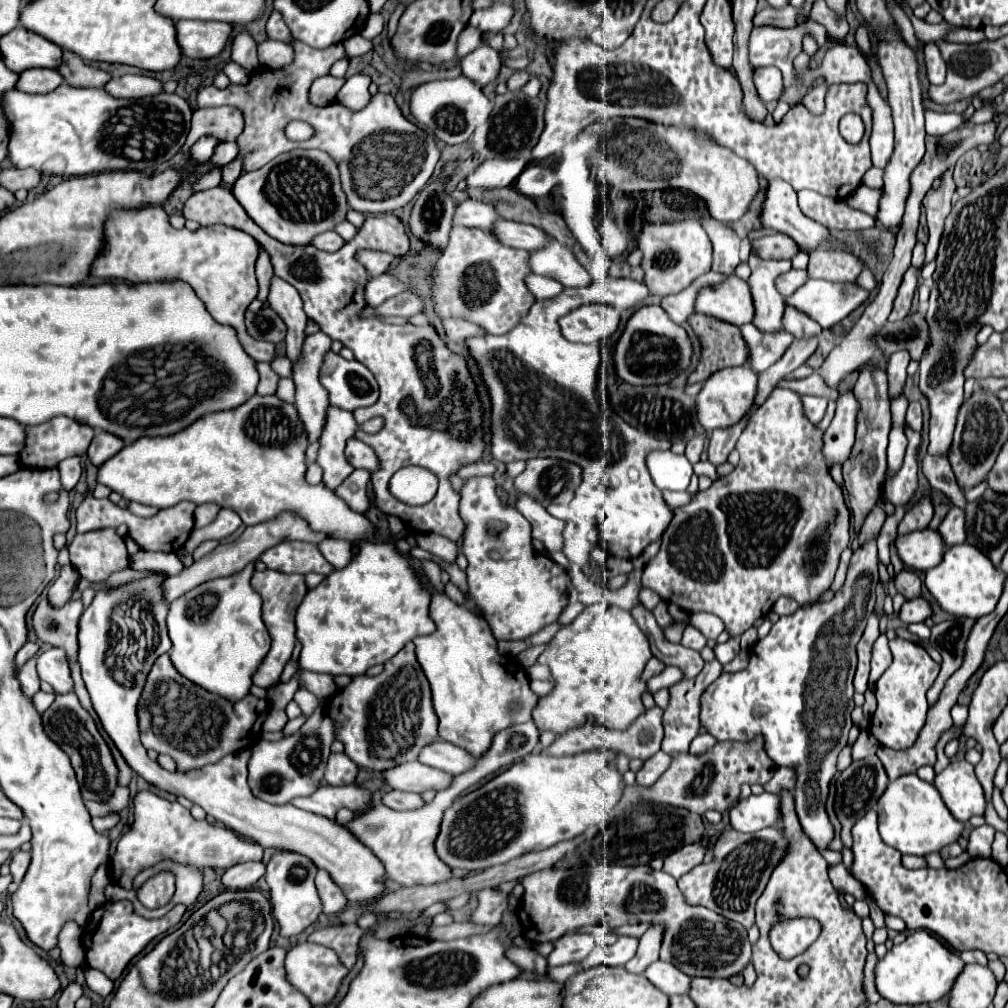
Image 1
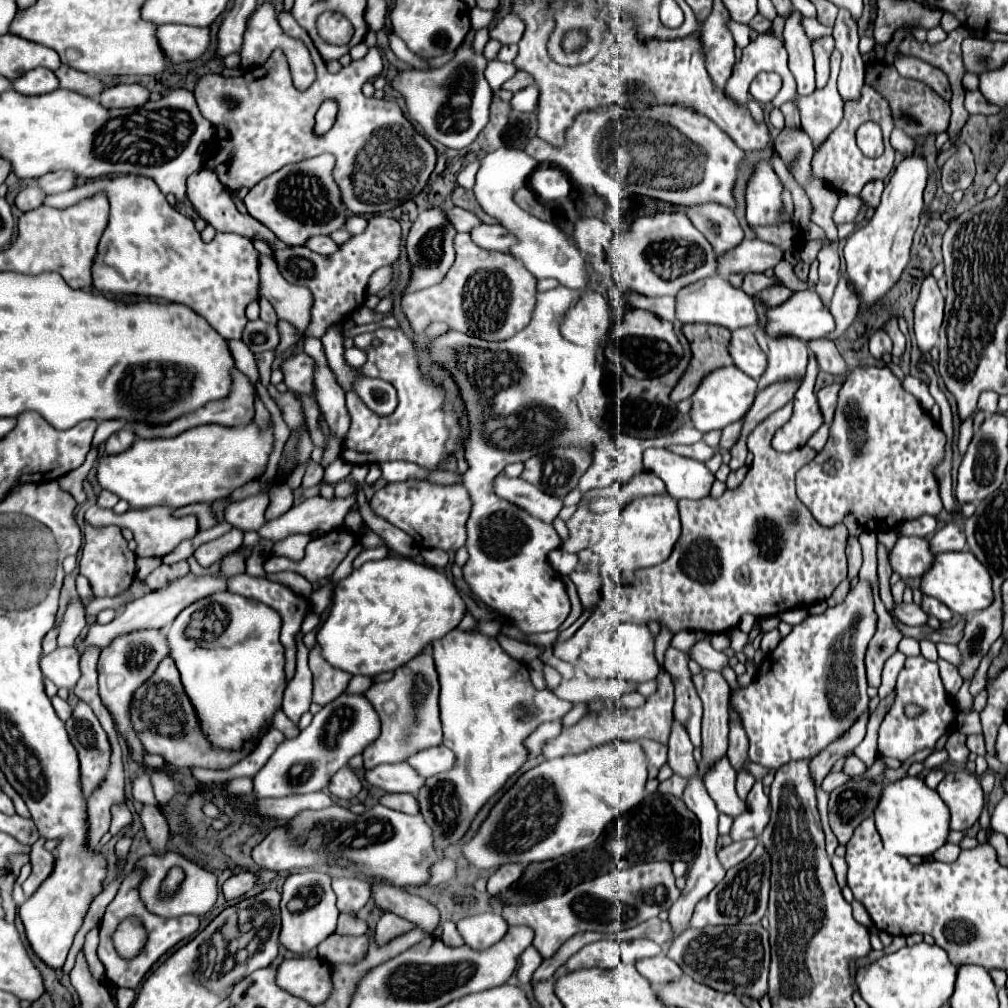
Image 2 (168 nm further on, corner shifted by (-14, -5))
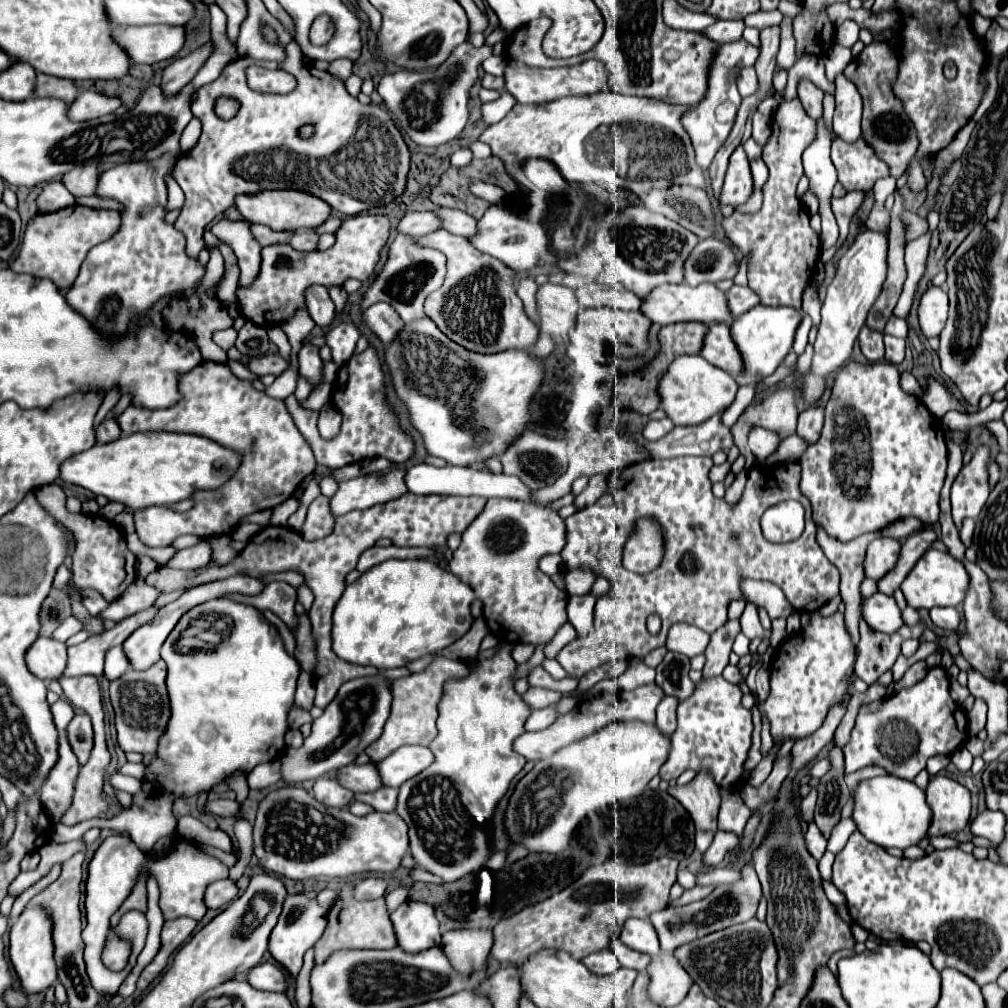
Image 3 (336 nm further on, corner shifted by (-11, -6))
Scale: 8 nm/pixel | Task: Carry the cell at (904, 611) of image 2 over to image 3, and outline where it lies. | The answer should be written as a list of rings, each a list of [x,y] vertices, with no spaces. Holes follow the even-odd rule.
[[[875,592],[871,598],[863,600],[861,616],[871,628],[885,634],[891,634],[903,626],[901,610],[897,608],[893,596],[883,596],[881,592]]]

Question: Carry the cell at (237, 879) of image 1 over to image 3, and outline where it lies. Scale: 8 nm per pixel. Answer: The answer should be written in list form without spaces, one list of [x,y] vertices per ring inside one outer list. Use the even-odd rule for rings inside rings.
[[[229,878],[225,880],[219,880],[219,882],[213,882],[207,886],[205,890],[205,906],[211,908],[211,910],[217,910],[217,908],[223,908],[227,906],[233,898],[237,896],[237,886],[235,882],[231,882]]]

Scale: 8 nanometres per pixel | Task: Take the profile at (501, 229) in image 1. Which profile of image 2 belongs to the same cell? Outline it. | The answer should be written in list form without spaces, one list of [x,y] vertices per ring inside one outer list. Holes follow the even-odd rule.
[[[478,225],[472,233],[472,239],[478,247],[488,249],[488,251],[500,251],[508,253],[510,247],[518,241],[506,227],[502,225]]]

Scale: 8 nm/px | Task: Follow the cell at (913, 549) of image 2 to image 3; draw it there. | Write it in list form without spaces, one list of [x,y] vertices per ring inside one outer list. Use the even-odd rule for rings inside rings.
[[[893,538],[873,540],[867,546],[865,560],[863,560],[865,578],[879,580],[879,576],[883,576],[883,572],[891,570],[891,564],[895,564],[895,560],[899,556],[899,548],[901,548],[901,542],[893,540]]]

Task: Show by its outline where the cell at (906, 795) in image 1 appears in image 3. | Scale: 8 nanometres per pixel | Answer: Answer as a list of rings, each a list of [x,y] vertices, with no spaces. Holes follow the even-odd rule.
[[[875,776],[861,780],[853,792],[853,814],[857,830],[877,846],[883,848],[909,848],[927,836],[931,824],[931,810],[925,802],[925,792],[909,780],[899,780],[895,776]]]

